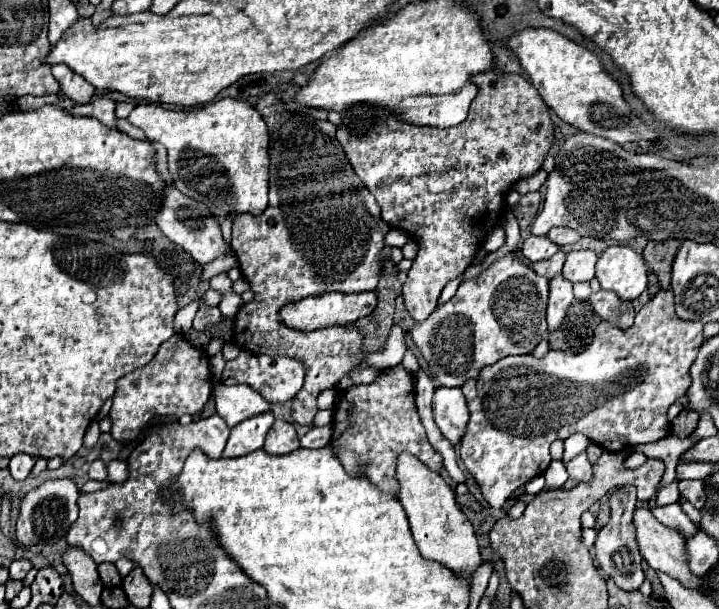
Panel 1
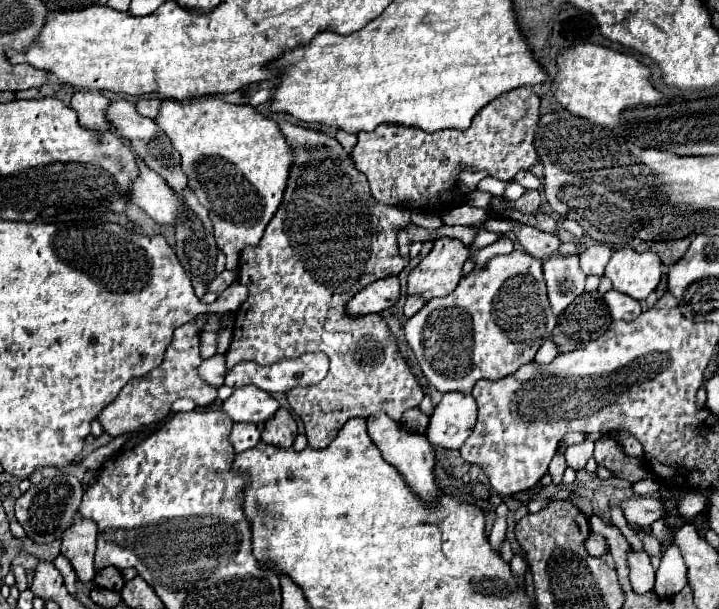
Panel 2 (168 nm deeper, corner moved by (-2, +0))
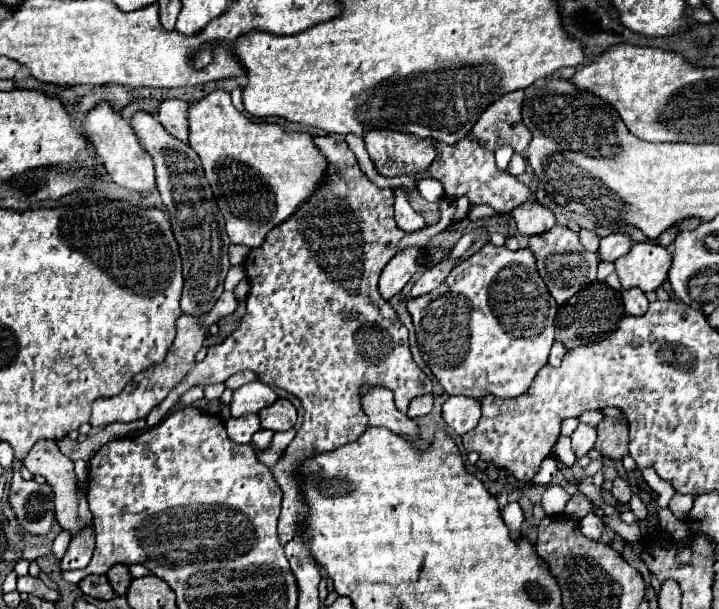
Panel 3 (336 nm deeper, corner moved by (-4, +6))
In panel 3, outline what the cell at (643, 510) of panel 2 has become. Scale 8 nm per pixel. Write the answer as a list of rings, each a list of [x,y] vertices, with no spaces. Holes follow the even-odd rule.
[[[617,477],[615,481],[613,481],[613,489],[611,489],[611,493],[613,493],[613,497],[621,503],[621,505],[629,505],[629,501],[631,501],[631,487],[621,479],[621,477]]]

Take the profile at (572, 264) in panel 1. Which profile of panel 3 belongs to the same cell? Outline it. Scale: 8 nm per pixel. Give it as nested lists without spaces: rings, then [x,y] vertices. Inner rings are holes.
[[[611,233],[611,235],[607,235],[607,237],[601,239],[597,257],[599,257],[601,261],[615,261],[615,259],[619,259],[621,255],[629,253],[629,249],[631,249],[631,239],[627,239],[627,237],[621,235],[621,233]]]

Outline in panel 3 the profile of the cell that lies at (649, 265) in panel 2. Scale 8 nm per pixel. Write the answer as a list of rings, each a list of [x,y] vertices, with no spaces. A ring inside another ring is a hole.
[[[635,243],[631,251],[615,261],[615,273],[623,289],[639,287],[643,293],[655,291],[671,267],[669,249],[655,243]]]

